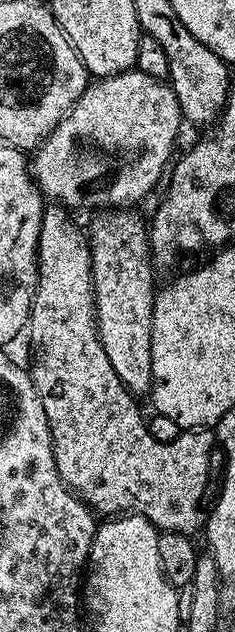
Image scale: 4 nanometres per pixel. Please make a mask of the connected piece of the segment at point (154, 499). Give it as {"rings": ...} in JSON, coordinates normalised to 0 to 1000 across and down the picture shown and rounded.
{"rings":[[[209,324],[174,335],[174,361],[166,362],[166,381],[157,383],[157,456],[140,465],[140,481],[123,491],[123,509],[115,513],[115,532],[123,530],[123,549],[140,554],[132,566],[132,592],[149,622],[166,622],[166,634],[183,634],[183,653],[200,653],[209,684],[226,688],[226,722],[243,747],[260,758],[294,769],[328,788],[379,801],[417,816],[494,818],[519,812],[596,812],[626,824],[655,829],[677,842],[740,840],[766,847],[817,848],[821,839],[851,835],[864,828],[864,809],[855,815],[855,788],[872,783],[872,769],[889,764],[889,718],[915,714],[915,688],[889,679],[787,679],[745,698],[660,698],[643,691],[626,674],[621,658],[600,658],[583,646],[587,633],[506,603],[506,590],[472,584],[472,571],[455,571],[455,559],[438,559],[430,535],[413,525],[413,487],[396,483],[396,415],[379,400],[370,366],[340,359],[306,347],[298,329],[255,324]]]}

